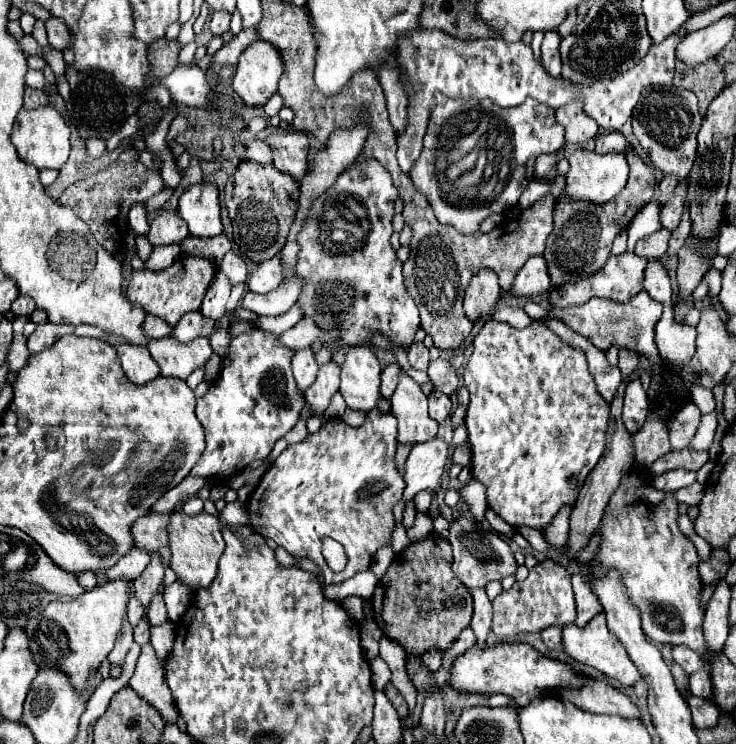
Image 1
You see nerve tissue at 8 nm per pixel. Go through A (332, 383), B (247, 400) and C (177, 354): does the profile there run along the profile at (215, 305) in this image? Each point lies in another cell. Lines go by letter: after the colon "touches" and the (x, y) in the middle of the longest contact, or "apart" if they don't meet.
A: apart
B: apart
C: apart

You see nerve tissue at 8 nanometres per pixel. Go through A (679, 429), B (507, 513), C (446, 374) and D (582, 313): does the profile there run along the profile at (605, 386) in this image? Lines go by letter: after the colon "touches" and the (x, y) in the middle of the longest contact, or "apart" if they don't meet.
A: apart
B: touches (583, 355)
C: apart
D: touches (578, 332)

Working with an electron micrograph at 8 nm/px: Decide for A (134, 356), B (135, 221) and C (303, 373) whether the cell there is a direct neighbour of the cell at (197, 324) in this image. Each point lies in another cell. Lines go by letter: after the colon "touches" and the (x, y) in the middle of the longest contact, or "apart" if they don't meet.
A: apart
B: apart
C: apart

